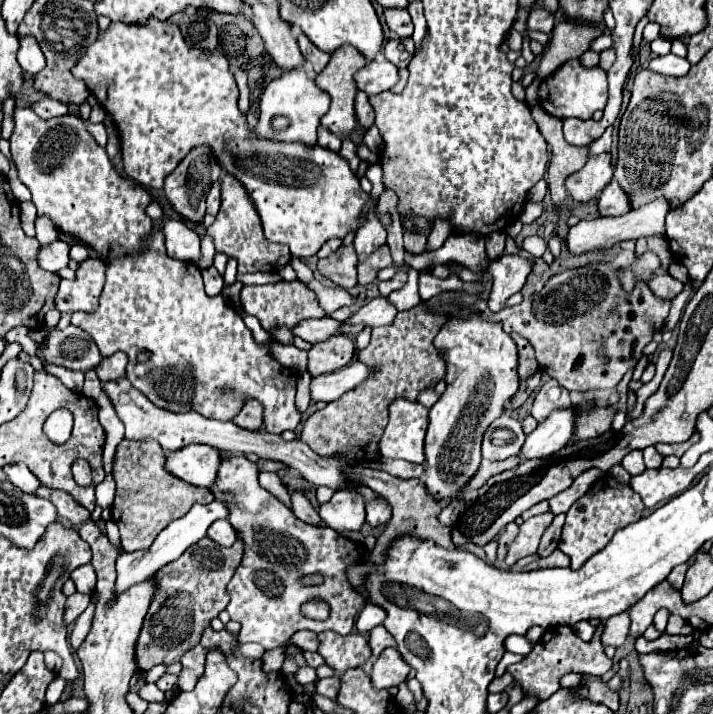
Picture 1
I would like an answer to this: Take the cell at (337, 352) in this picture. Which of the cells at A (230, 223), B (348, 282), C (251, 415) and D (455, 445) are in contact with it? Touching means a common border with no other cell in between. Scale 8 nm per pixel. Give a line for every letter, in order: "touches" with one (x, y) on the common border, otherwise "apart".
A: apart
B: apart
C: apart
D: apart

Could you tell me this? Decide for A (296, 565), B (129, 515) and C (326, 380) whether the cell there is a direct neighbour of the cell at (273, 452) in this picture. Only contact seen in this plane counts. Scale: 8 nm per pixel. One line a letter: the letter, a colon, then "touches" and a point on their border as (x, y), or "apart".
A: touches (234, 454)
B: touches (148, 438)
C: apart

